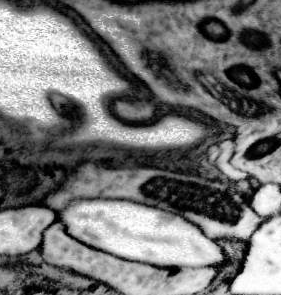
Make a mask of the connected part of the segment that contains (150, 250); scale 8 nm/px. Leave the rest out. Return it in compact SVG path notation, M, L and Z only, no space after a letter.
M76 200L58 216L66 224L68 234L72 234L76 240L92 248L104 250L108 254L116 254L118 258L148 262L154 266L188 266L188 268L220 266L230 262L230 254L218 242L212 242L208 236L204 236L204 232L196 224L178 218L176 214L168 214L166 210L156 210L152 206L144 206L132 200Z

